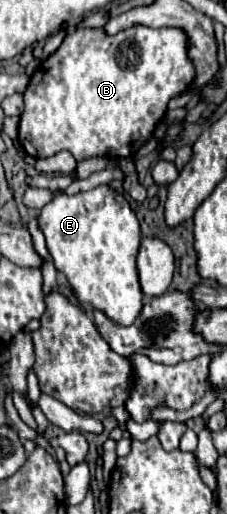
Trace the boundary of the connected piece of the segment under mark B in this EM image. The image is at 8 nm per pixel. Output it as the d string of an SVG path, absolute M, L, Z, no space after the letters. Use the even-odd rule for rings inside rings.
M131 27L119 35L107 35L103 29L77 29L67 35L61 47L45 59L31 75L25 91L25 111L19 123L19 141L27 155L35 159L53 157L59 151L69 151L77 161L105 155L129 157L149 137L167 111L167 103L189 91L195 79L193 61L187 55L189 37L177 27Z

